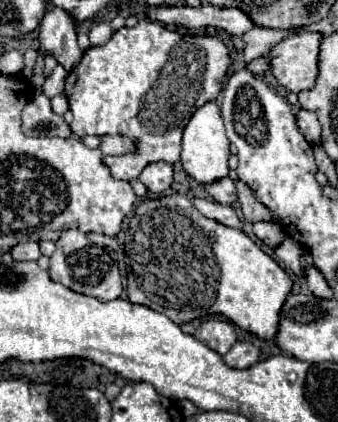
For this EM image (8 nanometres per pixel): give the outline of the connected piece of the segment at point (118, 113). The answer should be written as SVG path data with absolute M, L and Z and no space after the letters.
M141 19L135 27L123 27L113 33L109 43L99 47L89 47L83 53L83 59L75 69L69 71L65 79L65 95L69 99L69 107L73 113L71 131L77 137L85 135L125 135L135 143L135 149L119 155L105 157L103 161L109 165L111 175L115 179L137 179L139 173L153 161L175 163L181 157L181 133L189 123L189 117L205 105L205 101L213 101L221 91L223 79L227 77L227 69L231 65L229 49L223 45L219 37L209 35L181 35L177 31L167 29L165 25L149 19Z

